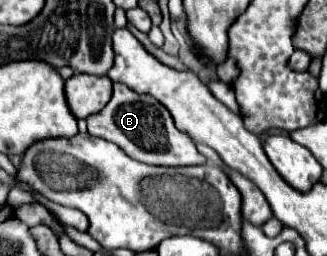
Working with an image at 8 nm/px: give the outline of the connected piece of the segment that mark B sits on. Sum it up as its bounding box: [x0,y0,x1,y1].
[86,83,206,167]

